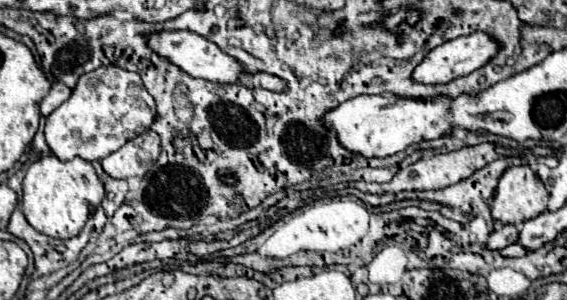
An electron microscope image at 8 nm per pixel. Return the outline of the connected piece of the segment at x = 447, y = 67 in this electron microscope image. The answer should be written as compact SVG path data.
M472 33L468 37L458 37L452 41L446 41L438 47L434 47L432 51L426 53L426 57L422 59L422 63L418 63L418 67L414 67L414 81L418 83L450 83L456 77L464 77L470 75L474 69L486 65L490 61L490 57L494 57L498 53L498 43L488 37L486 33Z

